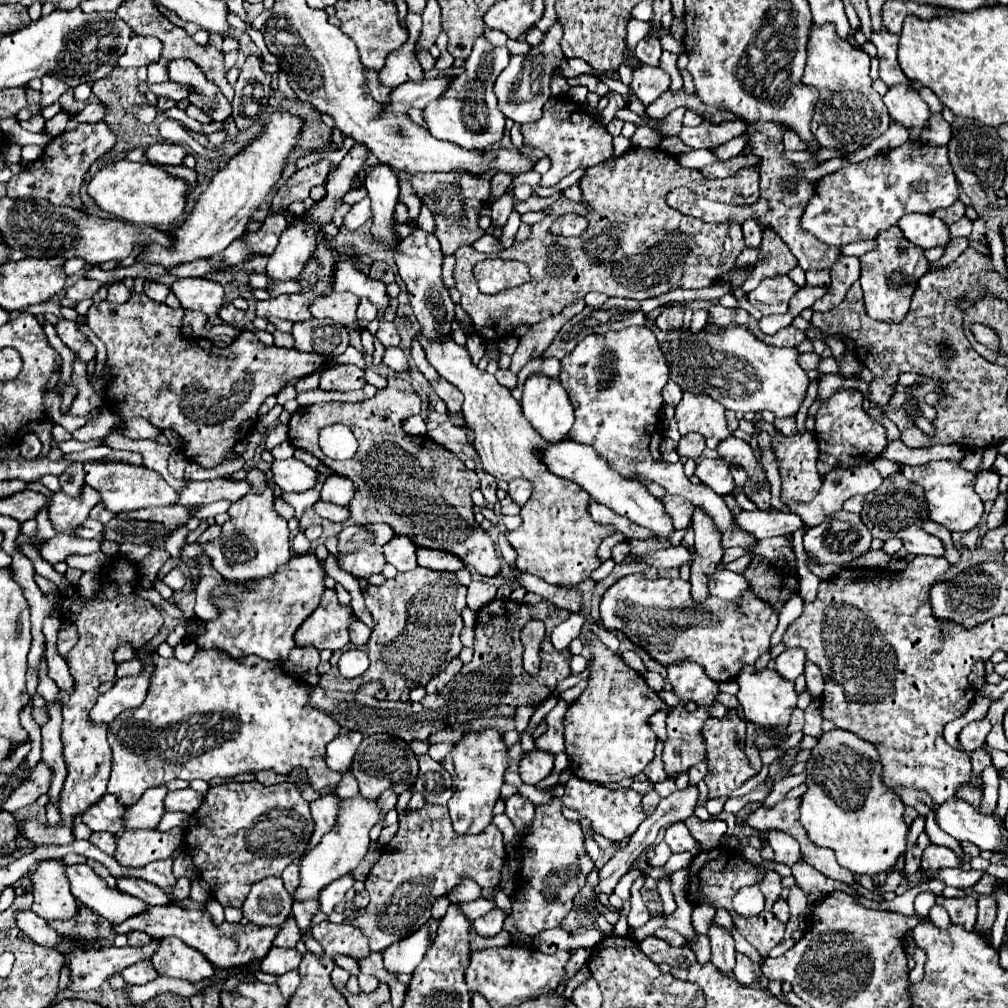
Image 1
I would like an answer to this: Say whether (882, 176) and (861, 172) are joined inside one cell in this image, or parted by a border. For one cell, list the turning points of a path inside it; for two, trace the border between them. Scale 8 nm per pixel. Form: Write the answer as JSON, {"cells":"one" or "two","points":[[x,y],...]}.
{"cells":"one","points":[[872,183]]}

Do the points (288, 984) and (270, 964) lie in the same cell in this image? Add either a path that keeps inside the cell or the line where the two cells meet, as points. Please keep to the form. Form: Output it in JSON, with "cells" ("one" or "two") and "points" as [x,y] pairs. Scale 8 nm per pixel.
{"cells":"two","points":[[279,976],[288,974],[290,971],[299,968]]}

